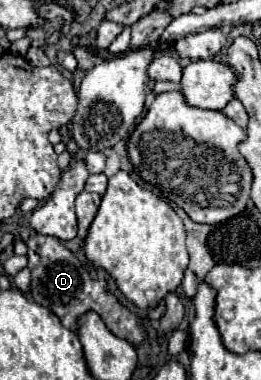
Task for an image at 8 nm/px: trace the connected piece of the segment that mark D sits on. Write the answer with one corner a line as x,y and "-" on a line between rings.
32,235
30,237
30,241
28,241
28,269
32,271
32,289
30,289
32,299
38,305
52,311
60,319
60,323
64,327
68,327
70,331
76,331
78,317
92,309
104,319
106,327
116,337
122,337
134,345
138,345
146,339
140,317
134,315
128,307
120,305
118,299
106,291
106,281
90,279
88,271
78,261
78,257
72,251
68,251
56,237
48,237
48,235

